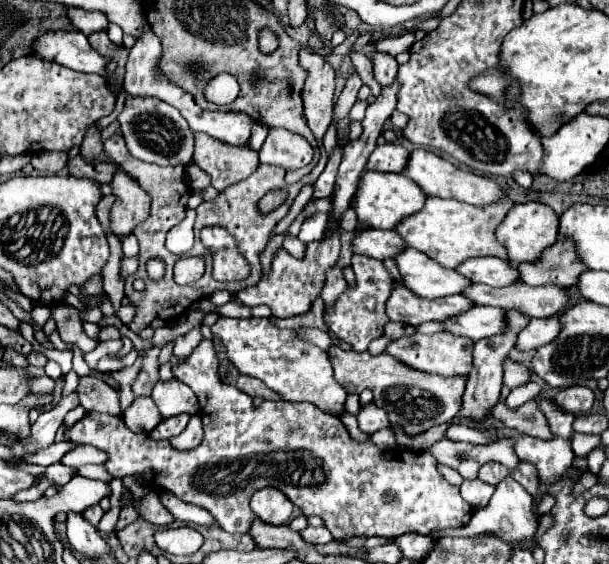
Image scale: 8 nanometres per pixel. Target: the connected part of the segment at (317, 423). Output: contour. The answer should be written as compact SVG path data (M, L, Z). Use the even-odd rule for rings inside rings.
M201 340L201 344L183 360L171 356L173 376L191 386L191 390L199 398L201 420L205 436L199 448L177 450L171 448L167 440L151 440L149 434L135 434L123 424L121 416L87 412L79 422L65 428L65 440L85 442L95 448L101 448L107 454L105 468L113 478L123 476L139 476L143 486L151 492L167 490L175 494L183 502L191 502L209 510L217 524L225 532L241 532L249 530L253 520L253 512L249 508L251 496L265 488L273 486L283 490L283 494L305 514L323 518L325 526L333 532L335 538L345 540L351 536L401 536L405 532L431 534L433 530L447 530L457 526L467 526L473 516L473 506L465 502L459 494L459 488L451 486L437 472L437 460L427 452L413 452L407 448L379 450L373 442L357 442L349 436L347 428L333 414L321 412L313 404L307 402L263 402L261 408L253 406L253 398L239 388L223 384L219 380L219 354L215 350L213 340ZM391 492L397 496L393 504L383 502L383 494Z

